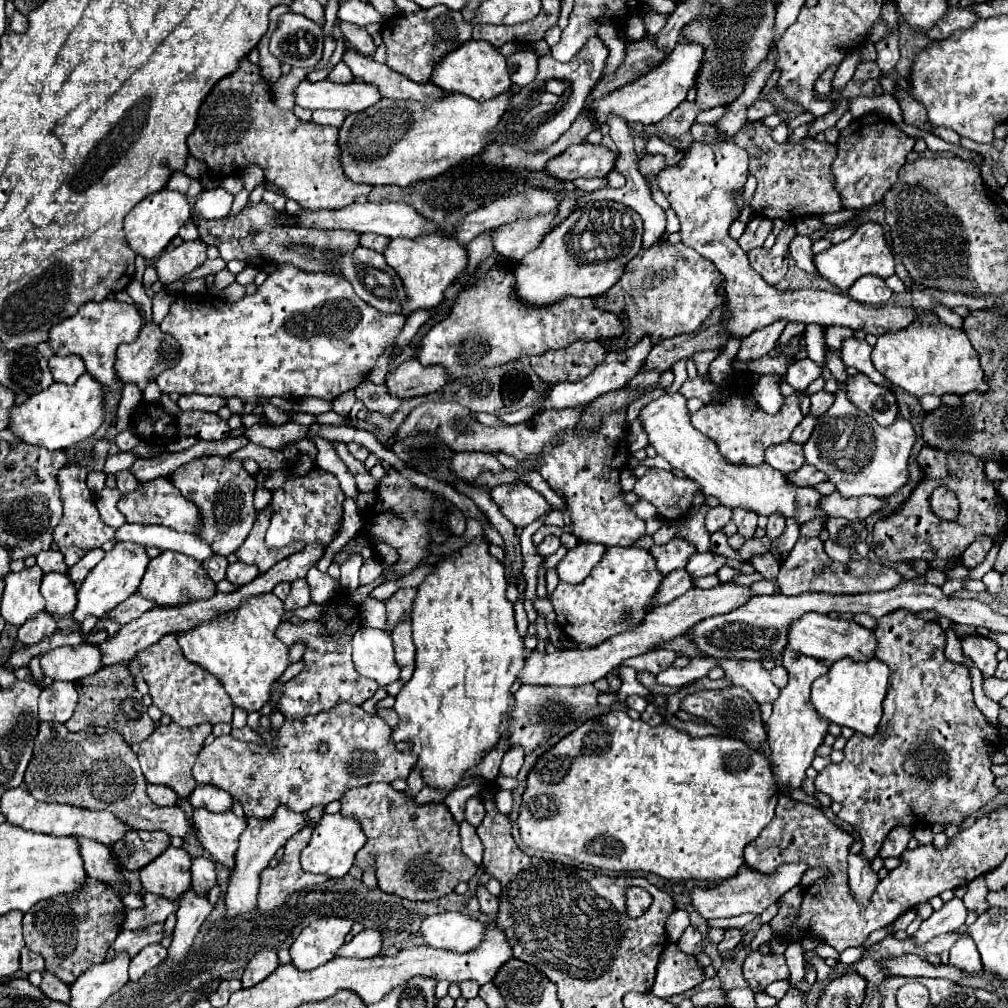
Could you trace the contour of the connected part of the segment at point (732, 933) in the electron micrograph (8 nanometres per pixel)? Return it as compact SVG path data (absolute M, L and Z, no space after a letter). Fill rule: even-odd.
M737 928L727 929L724 939L718 944L719 952L724 953L733 950L740 943L741 938L741 930Z

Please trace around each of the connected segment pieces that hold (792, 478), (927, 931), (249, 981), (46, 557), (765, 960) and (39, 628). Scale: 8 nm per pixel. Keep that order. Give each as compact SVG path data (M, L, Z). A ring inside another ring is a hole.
M805 464L801 470L793 472L793 474L787 474L789 482L797 484L797 486L817 486L819 482L825 482L825 474L821 474L815 466L809 466Z
M949 900L941 910L933 912L931 918L923 920L923 924L919 926L919 930L911 936L915 940L917 946L923 946L927 944L933 936L939 936L939 934L945 934L945 932L953 932L957 928L963 926L967 918L967 910L965 910L965 904L963 900Z
M261 950L261 952L257 952L257 954L249 960L249 964L247 964L245 972L243 972L243 978L241 978L243 988L251 988L251 986L259 984L259 982L265 980L277 966L279 966L279 958L277 958L277 952L275 952L275 950Z
M47 550L47 552L37 554L37 564L39 564L39 568L43 572L61 572L61 574L67 574L65 560L63 560L61 552L57 552L57 550Z
M751 952L743 964L743 974L749 982L749 988L753 992L761 992L767 984L789 978L789 968L783 956Z
M41 610L41 614L35 614L33 620L25 622L25 626L19 628L17 638L19 638L21 644L31 646L31 644L37 644L43 638L51 636L55 630L57 630L57 624L55 624L53 616L49 612L45 612L45 610Z

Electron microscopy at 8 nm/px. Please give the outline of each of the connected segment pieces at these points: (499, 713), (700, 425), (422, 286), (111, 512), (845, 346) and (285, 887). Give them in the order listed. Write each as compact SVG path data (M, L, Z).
M485 536L473 538L461 550L447 554L417 586L411 610L417 666L413 678L397 694L395 712L399 714L399 726L393 730L393 740L413 742L411 752L419 756L417 768L423 768L427 786L455 790L463 774L481 762L507 726L505 714L513 710L511 686L525 664L525 656L523 640L515 628L513 604L505 598L505 590L503 564L489 554L489 540Z
M736 375L733 378L734 387L729 387L727 400L725 402L713 402L703 406L701 410L691 414L691 422L693 426L703 432L705 436L709 436L717 446L719 452L733 464L747 464L747 466L759 466L765 462L765 450L773 444L781 444L787 442L791 438L791 432L795 430L795 426L803 420L801 414L801 394L797 392L793 396L787 396L783 400L783 406L777 414L767 414L761 408L749 408L747 402L743 400L743 396L739 396L740 391L743 393L749 384L750 380L747 376Z
M425 234L421 238L397 238L389 240L389 246L383 250L387 264L399 274L405 286L405 306L401 314L407 318L415 310L431 310L435 308L443 292L449 284L453 284L459 276L463 276L467 266L467 250L451 236L443 234Z
M101 490L99 492L99 500L97 500L97 508L99 508L99 514L101 518L111 526L111 528L119 528L125 524L125 516L117 510L117 502L119 502L121 494L119 490Z
M847 338L841 344L841 356L843 356L845 366L863 372L865 376L869 376L879 386L893 388L893 384L887 378L883 378L881 372L875 370L873 362L871 362L871 350L873 348L865 340L857 340L857 338Z
M307 826L301 832L297 832L295 836L291 836L285 844L285 854L279 860L279 864L275 868L265 868L261 872L261 876L259 876L261 888L259 888L259 896L257 896L261 912L281 906L289 894L293 894L305 886L329 880L327 876L317 876L317 874L309 874L309 872L301 870L299 854L301 854L303 846L309 844L311 832L313 832L313 826Z

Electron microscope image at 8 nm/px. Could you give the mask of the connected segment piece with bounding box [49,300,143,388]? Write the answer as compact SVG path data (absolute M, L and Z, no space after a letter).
M103 300L99 304L89 302L83 304L75 316L55 324L49 330L49 346L55 352L55 356L69 356L69 354L79 356L85 362L87 372L97 382L107 384L109 388L117 388L115 370L113 370L117 358L117 346L123 342L137 340L141 326L143 326L143 318L135 304L125 304L117 300Z

